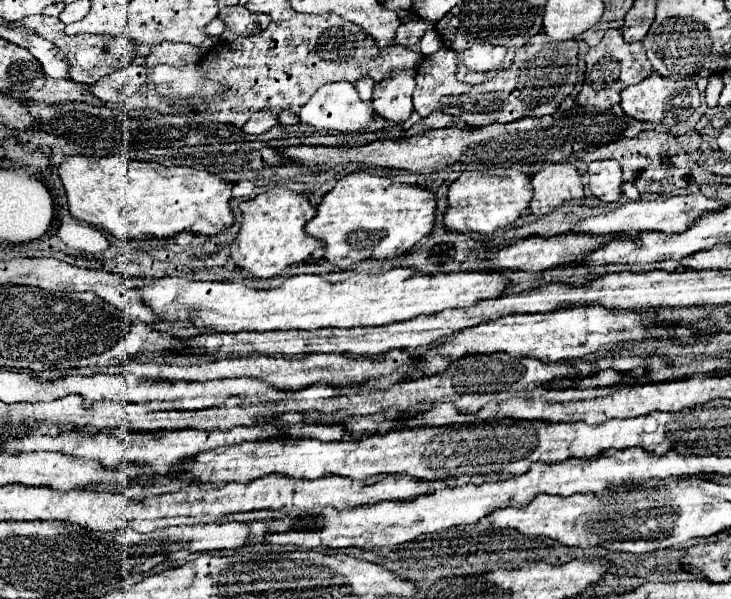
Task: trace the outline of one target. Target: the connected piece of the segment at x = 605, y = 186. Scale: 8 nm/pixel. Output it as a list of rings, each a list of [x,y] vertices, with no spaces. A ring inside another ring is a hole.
[[[596,160],[588,164],[590,192],[602,202],[618,202],[622,182],[622,168],[616,160]]]

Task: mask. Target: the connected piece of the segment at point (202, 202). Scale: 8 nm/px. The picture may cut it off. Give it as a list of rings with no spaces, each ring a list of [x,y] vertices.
[[[68,156],[58,168],[60,180],[66,190],[70,214],[86,224],[98,226],[119,240],[144,238],[172,238],[180,232],[192,234],[218,234],[232,226],[234,216],[230,212],[230,186],[220,176],[196,170],[190,166],[162,166],[158,162],[128,160],[124,156]]]

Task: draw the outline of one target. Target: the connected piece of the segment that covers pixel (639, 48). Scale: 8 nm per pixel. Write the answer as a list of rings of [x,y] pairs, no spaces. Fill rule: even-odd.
[[[608,30],[600,40],[600,44],[592,46],[586,54],[586,78],[574,102],[588,112],[598,112],[600,108],[612,108],[620,102],[620,92],[626,86],[644,80],[646,74],[652,74],[652,64],[646,58],[642,42],[628,44],[622,40],[620,30]]]

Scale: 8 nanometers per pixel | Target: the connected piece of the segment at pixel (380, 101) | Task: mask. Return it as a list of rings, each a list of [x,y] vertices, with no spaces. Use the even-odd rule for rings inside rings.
[[[398,70],[392,72],[385,81],[375,85],[373,95],[374,110],[378,116],[402,124],[412,114],[412,92],[414,92],[416,72]]]

